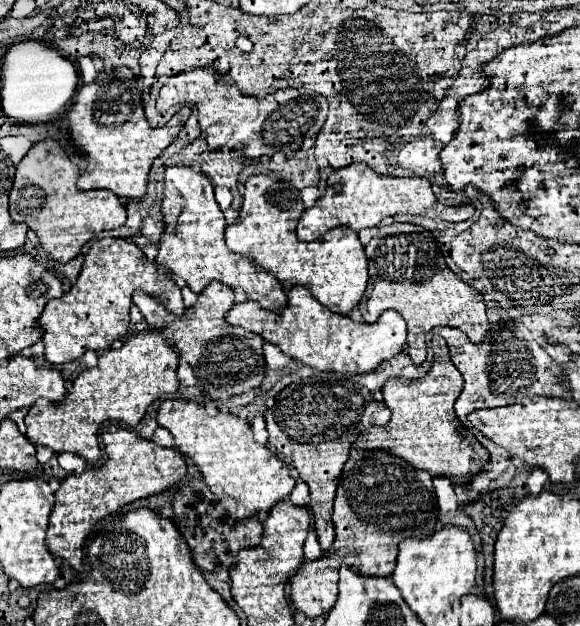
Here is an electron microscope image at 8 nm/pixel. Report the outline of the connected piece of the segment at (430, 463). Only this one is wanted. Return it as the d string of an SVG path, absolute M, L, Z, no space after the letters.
M439 335L433 337L433 353L435 353L435 361L433 361L433 367L429 369L427 377L421 377L421 379L399 377L399 379L389 379L383 385L383 399L385 399L385 403L393 415L391 415L387 425L371 427L371 429L363 431L357 437L355 445L359 449L385 449L385 451L409 461L413 467L429 471L435 477L437 475L449 475L453 479L453 483L469 483L471 477L477 475L485 467L485 463L489 461L489 451L475 439L475 435L455 415L453 405L455 405L455 401L463 389L463 377L457 371L457 367L451 363L447 343Z

